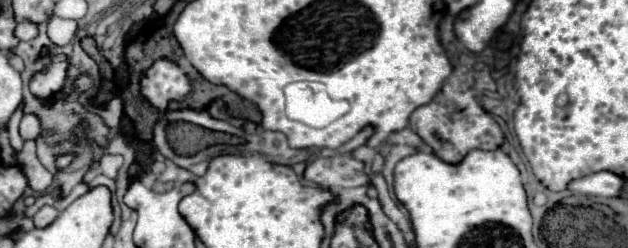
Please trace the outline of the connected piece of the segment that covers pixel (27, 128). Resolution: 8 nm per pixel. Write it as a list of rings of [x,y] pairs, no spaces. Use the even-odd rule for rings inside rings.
[[[24,114],[20,122],[20,136],[24,140],[36,140],[38,134],[40,134],[40,118],[36,114]]]

